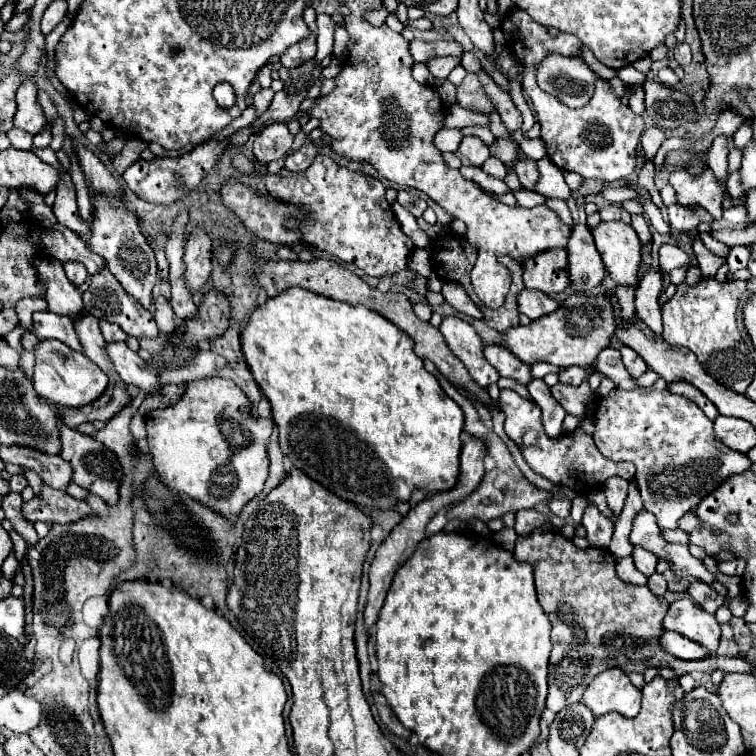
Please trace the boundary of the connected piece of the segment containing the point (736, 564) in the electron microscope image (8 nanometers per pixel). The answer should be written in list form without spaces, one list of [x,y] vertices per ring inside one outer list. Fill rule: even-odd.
[[[743,559],[721,561],[721,563],[719,563],[719,571],[721,571],[723,575],[737,575],[737,577],[741,577],[743,571],[745,571],[745,563],[743,563]]]

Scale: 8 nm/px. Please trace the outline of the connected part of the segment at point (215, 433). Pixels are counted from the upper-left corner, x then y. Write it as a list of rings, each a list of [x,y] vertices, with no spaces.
[[[209,377],[187,383],[185,395],[175,405],[147,413],[145,421],[149,455],[153,457],[155,469],[163,483],[167,483],[167,487],[177,491],[179,495],[187,495],[235,523],[241,509],[263,491],[269,475],[267,443],[273,431],[273,421],[263,419],[263,423],[257,423],[257,419],[251,415],[251,401],[233,381]]]

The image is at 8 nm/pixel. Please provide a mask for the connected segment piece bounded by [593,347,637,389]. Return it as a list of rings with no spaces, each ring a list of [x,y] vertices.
[[[615,347],[603,349],[603,353],[597,355],[593,367],[595,367],[599,373],[607,375],[607,377],[615,383],[615,387],[619,387],[619,389],[637,389],[637,383],[631,381],[631,375],[629,375],[627,369],[623,367],[623,363],[621,363],[619,353],[615,351]]]

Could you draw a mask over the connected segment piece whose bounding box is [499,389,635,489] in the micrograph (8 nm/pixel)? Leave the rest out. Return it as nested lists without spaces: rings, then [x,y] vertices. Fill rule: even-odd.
[[[503,389],[501,397],[499,397],[499,407],[501,407],[501,411],[507,417],[505,419],[507,435],[519,445],[527,465],[535,473],[539,473],[541,477],[545,477],[545,479],[549,479],[553,483],[567,485],[571,489],[573,489],[573,485],[577,485],[581,489],[587,489],[591,485],[603,485],[613,475],[619,475],[619,477],[625,477],[625,479],[631,479],[635,475],[635,465],[633,463],[623,463],[623,461],[617,463],[617,461],[611,461],[611,459],[605,459],[603,455],[599,455],[599,449],[593,443],[593,437],[587,435],[581,429],[575,429],[571,435],[563,435],[557,441],[549,439],[547,433],[543,431],[543,425],[541,425],[541,411],[539,411],[539,407],[533,401],[523,399],[515,391]],[[579,473],[587,473],[591,483],[583,485],[581,483],[583,479],[579,477]]]

